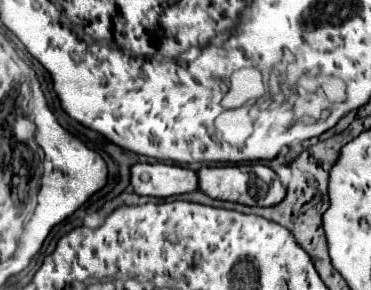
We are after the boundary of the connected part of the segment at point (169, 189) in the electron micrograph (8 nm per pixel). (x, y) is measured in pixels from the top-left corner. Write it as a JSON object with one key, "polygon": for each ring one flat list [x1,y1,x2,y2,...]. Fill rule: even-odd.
{"polygon":[[136,164,132,166,132,188,142,196,170,198,198,190,198,174,176,164]]}

